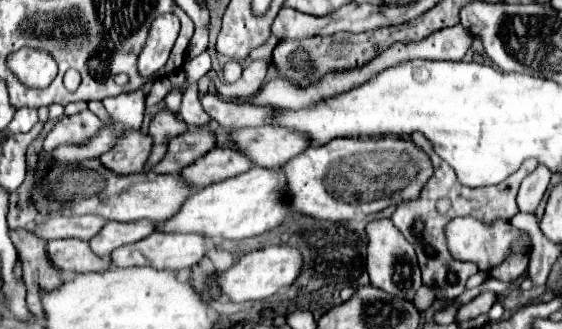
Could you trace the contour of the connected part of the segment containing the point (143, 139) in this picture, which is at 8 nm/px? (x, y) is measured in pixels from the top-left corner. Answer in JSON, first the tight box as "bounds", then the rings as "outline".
{"bounds":[100,132,150,174],"outline":[[[128,132],[118,144],[100,156],[100,162],[114,170],[114,174],[134,174],[142,172],[150,154],[150,136],[142,132]]]}

